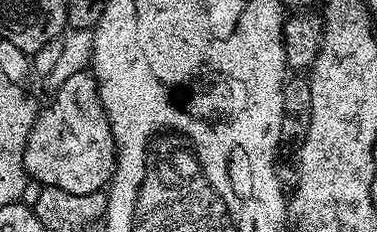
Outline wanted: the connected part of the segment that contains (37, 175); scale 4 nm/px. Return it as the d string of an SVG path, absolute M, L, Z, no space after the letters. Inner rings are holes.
M88 70L75 73L52 97L53 104L38 114L27 137L23 153L26 176L41 187L67 189L72 195L102 190L113 180L117 146L97 92L97 80Z

